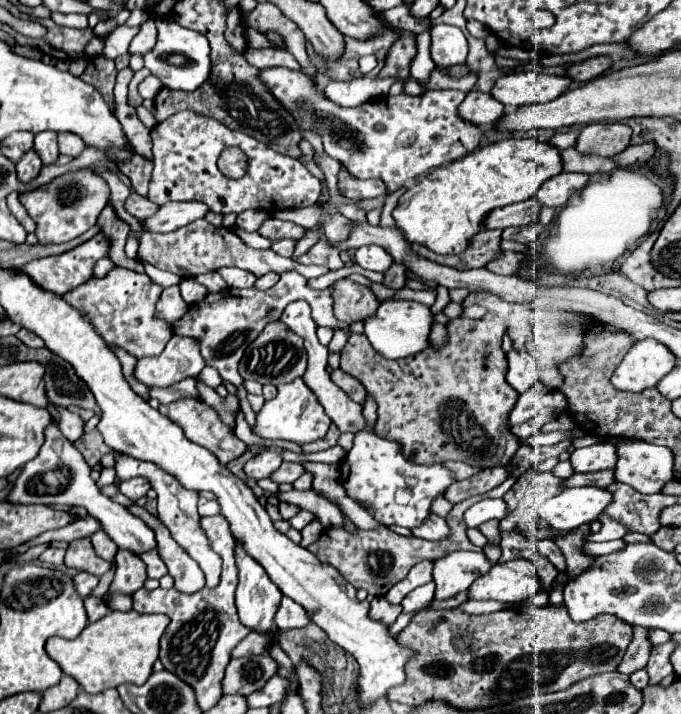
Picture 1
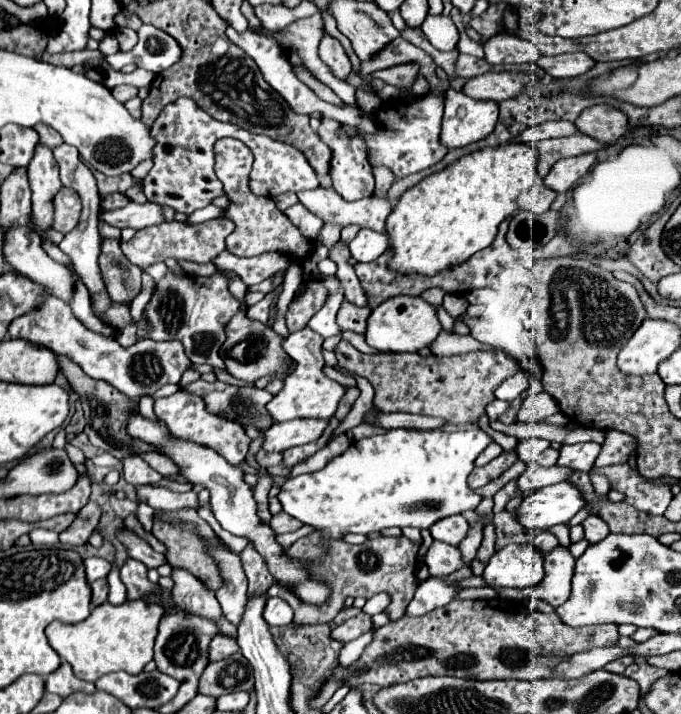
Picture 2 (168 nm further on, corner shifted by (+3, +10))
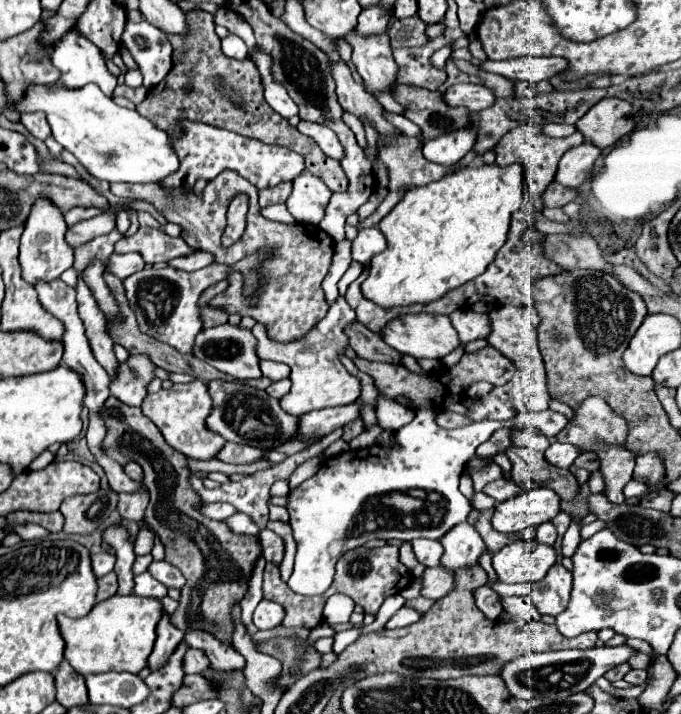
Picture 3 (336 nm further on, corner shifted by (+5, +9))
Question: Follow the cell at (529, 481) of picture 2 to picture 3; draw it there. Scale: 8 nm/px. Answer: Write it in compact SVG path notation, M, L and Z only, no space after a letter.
M500 478L500 480L494 480L490 482L486 488L484 488L486 494L490 494L492 498L496 498L498 502L504 502L508 498L512 498L514 494L520 494L520 484L512 478Z

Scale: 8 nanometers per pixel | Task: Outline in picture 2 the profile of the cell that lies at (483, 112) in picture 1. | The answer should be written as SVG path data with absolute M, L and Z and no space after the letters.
M448 89L444 101L440 141L448 149L460 149L488 137L498 119L498 103L474 101L468 95Z

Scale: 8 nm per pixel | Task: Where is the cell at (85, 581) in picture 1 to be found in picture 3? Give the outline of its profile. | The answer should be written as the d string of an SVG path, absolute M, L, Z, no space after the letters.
M98 552L98 554L92 554L90 558L92 558L92 570L94 570L96 578L112 572L114 562L116 562L116 558L110 552Z

